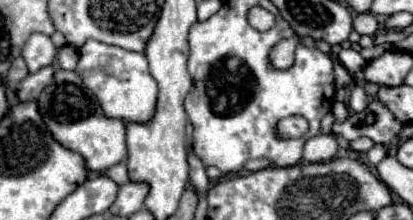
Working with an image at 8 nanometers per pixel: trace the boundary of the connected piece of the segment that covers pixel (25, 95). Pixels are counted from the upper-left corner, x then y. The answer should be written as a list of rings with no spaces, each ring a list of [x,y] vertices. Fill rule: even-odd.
[[[47,65],[43,69],[39,69],[37,73],[29,73],[19,91],[17,91],[17,99],[19,101],[29,101],[29,99],[35,99],[39,97],[39,93],[49,85],[53,83],[53,77],[55,77],[55,65]]]

